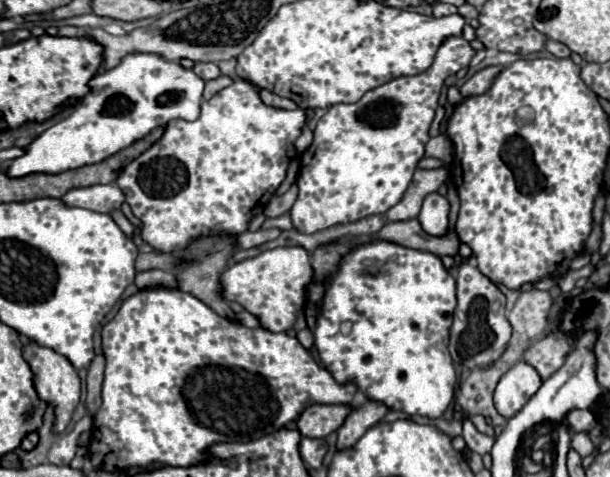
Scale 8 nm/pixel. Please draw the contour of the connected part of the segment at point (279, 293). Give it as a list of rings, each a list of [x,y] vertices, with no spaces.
[[[277,247],[225,269],[219,279],[221,297],[227,301],[239,301],[239,305],[253,313],[265,329],[287,331],[303,309],[311,275],[313,269],[309,265],[309,253],[303,247]]]

